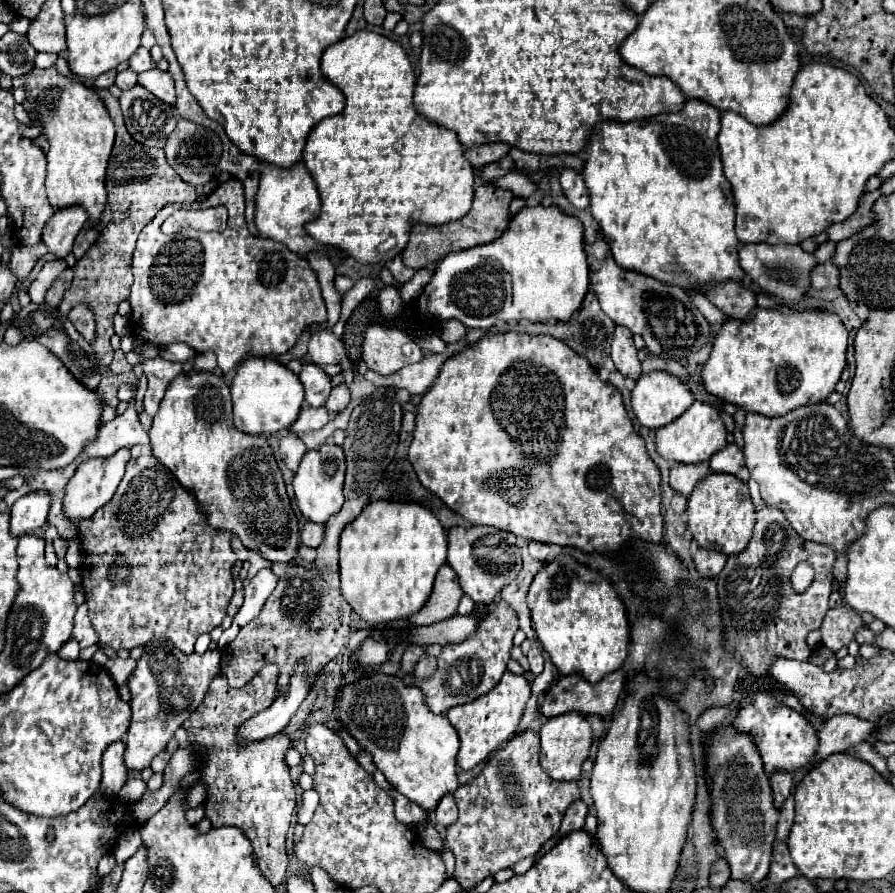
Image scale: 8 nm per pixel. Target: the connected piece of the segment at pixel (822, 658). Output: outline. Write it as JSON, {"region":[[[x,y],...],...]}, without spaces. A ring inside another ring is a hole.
{"region":[[[818,646],[818,648],[814,648],[814,652],[812,652],[812,656],[810,656],[810,662],[812,664],[816,664],[816,666],[822,666],[828,658],[832,658],[834,656],[834,652],[832,650],[828,650],[826,646]]]}

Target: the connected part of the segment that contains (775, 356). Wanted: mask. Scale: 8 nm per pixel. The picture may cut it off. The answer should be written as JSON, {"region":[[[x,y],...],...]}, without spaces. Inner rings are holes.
{"region":[[[756,308],[744,320],[728,318],[714,336],[712,352],[702,366],[702,380],[710,394],[742,406],[746,412],[762,416],[780,416],[802,404],[826,400],[846,368],[848,330],[842,320],[828,310],[788,310],[788,308]]]}

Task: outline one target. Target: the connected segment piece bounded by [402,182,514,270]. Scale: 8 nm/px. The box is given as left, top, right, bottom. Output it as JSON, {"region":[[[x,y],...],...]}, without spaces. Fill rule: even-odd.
{"region":[[[486,182],[486,184],[476,188],[474,204],[472,204],[470,212],[464,218],[460,218],[456,222],[442,224],[442,226],[414,224],[412,234],[410,234],[410,242],[404,248],[404,252],[402,252],[404,264],[414,268],[414,270],[418,270],[418,268],[424,268],[426,264],[438,262],[442,256],[446,256],[450,252],[468,250],[468,248],[474,248],[474,246],[480,246],[480,244],[488,244],[492,240],[500,238],[502,232],[506,230],[508,222],[510,222],[508,206],[510,206],[512,198],[514,198],[514,194],[510,190],[504,190],[504,188],[498,188],[498,186],[492,186],[490,182]]]}

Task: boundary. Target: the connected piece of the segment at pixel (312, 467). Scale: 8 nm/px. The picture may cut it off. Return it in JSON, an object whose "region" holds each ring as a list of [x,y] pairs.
{"region":[[[322,444],[314,450],[308,450],[300,462],[300,468],[294,476],[294,494],[296,494],[296,504],[300,512],[310,520],[318,524],[326,524],[332,514],[336,514],[342,508],[344,496],[342,496],[342,486],[344,486],[344,474],[346,474],[346,458],[342,446],[336,444]]]}

